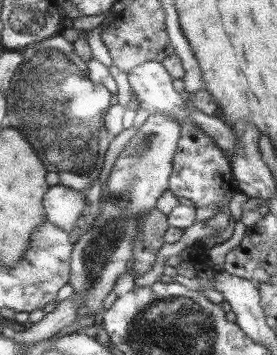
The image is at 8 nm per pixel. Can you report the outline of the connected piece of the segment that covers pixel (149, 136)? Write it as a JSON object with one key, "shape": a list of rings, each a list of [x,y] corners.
{"shape":[[[152,114],[146,118],[136,134],[125,144],[124,149],[108,174],[106,188],[100,194],[100,212],[87,232],[79,236],[71,250],[72,299],[76,297],[78,308],[76,318],[95,314],[103,310],[102,301],[112,290],[116,279],[130,271],[133,237],[140,213],[155,208],[156,201],[167,192],[168,178],[173,170],[173,162],[182,126],[173,118],[162,114]]]}

